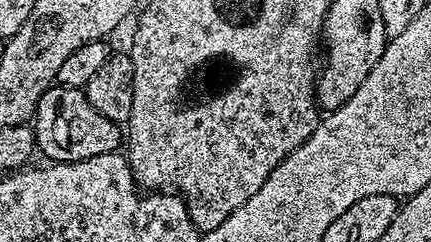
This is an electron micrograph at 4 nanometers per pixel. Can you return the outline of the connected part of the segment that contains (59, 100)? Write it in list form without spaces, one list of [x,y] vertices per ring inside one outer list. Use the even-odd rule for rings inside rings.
[[[49,87],[40,97],[32,126],[37,150],[43,151],[50,163],[75,163],[88,157],[113,155],[124,143],[123,128],[92,109],[85,90],[77,87]]]

